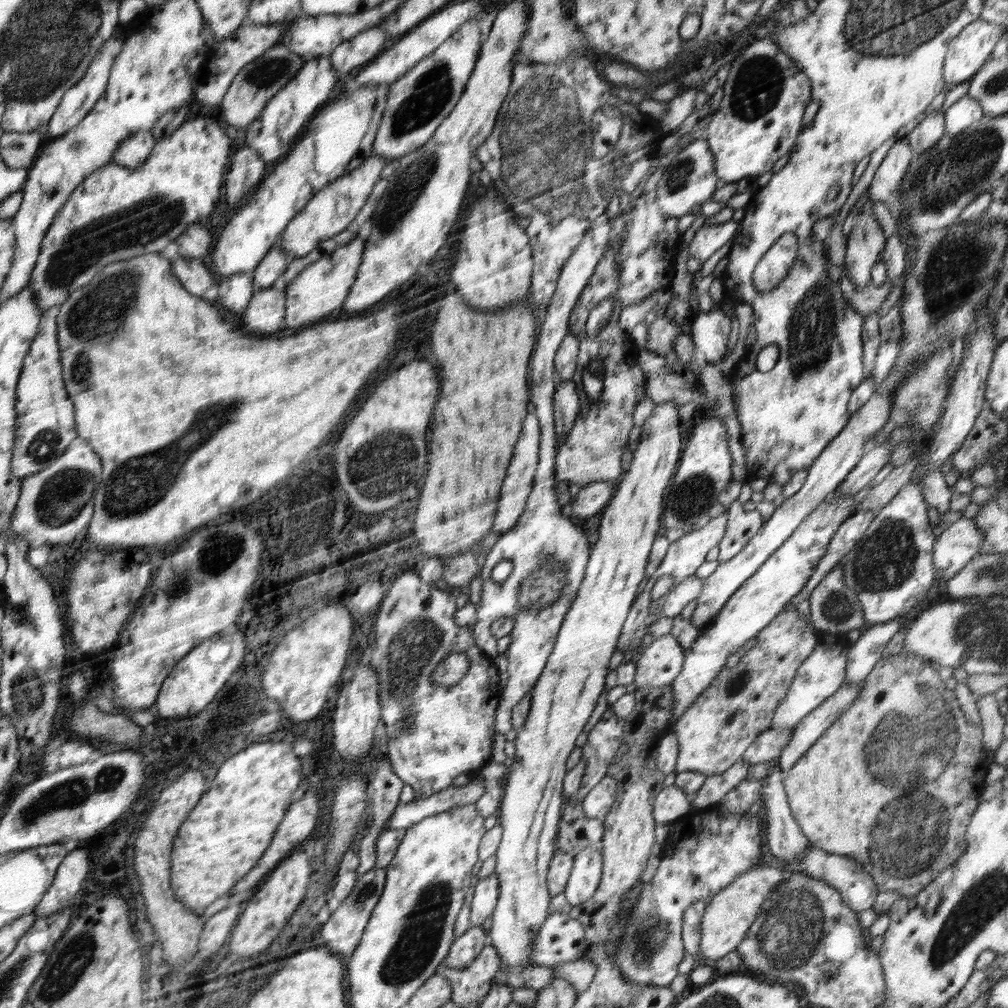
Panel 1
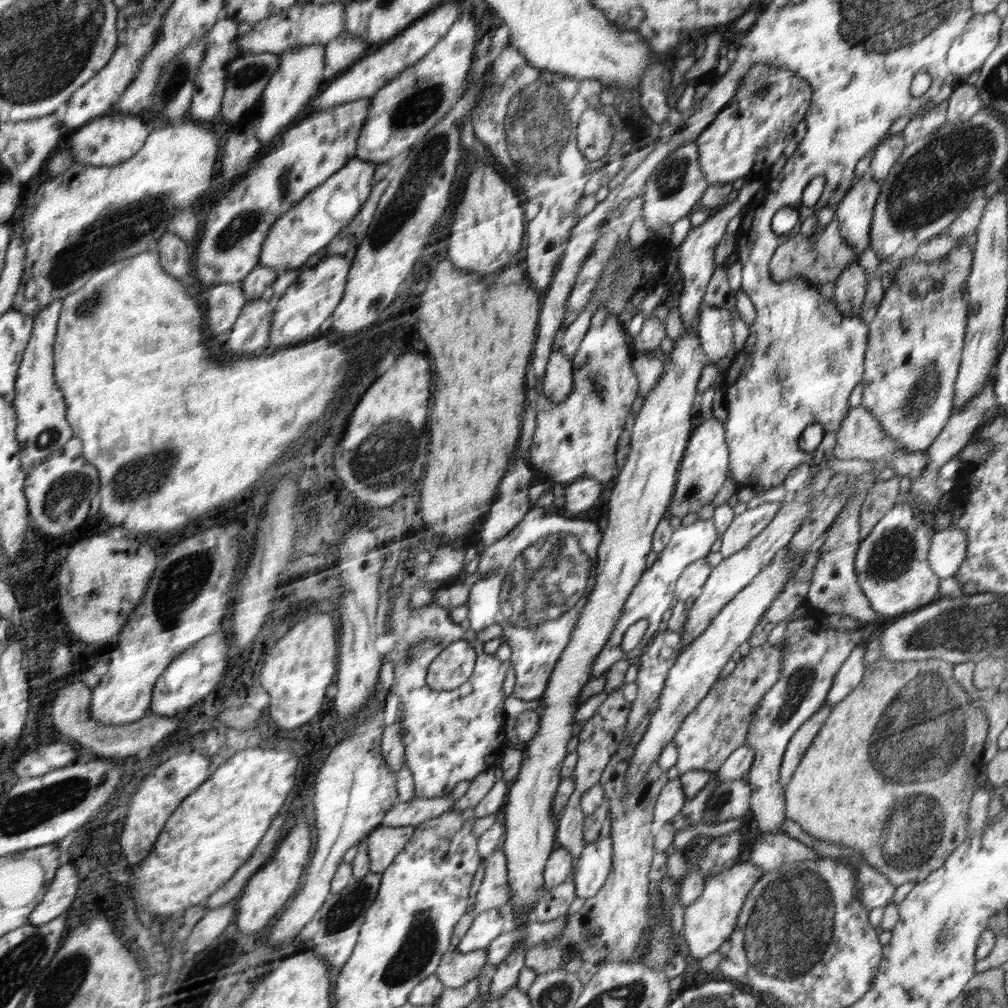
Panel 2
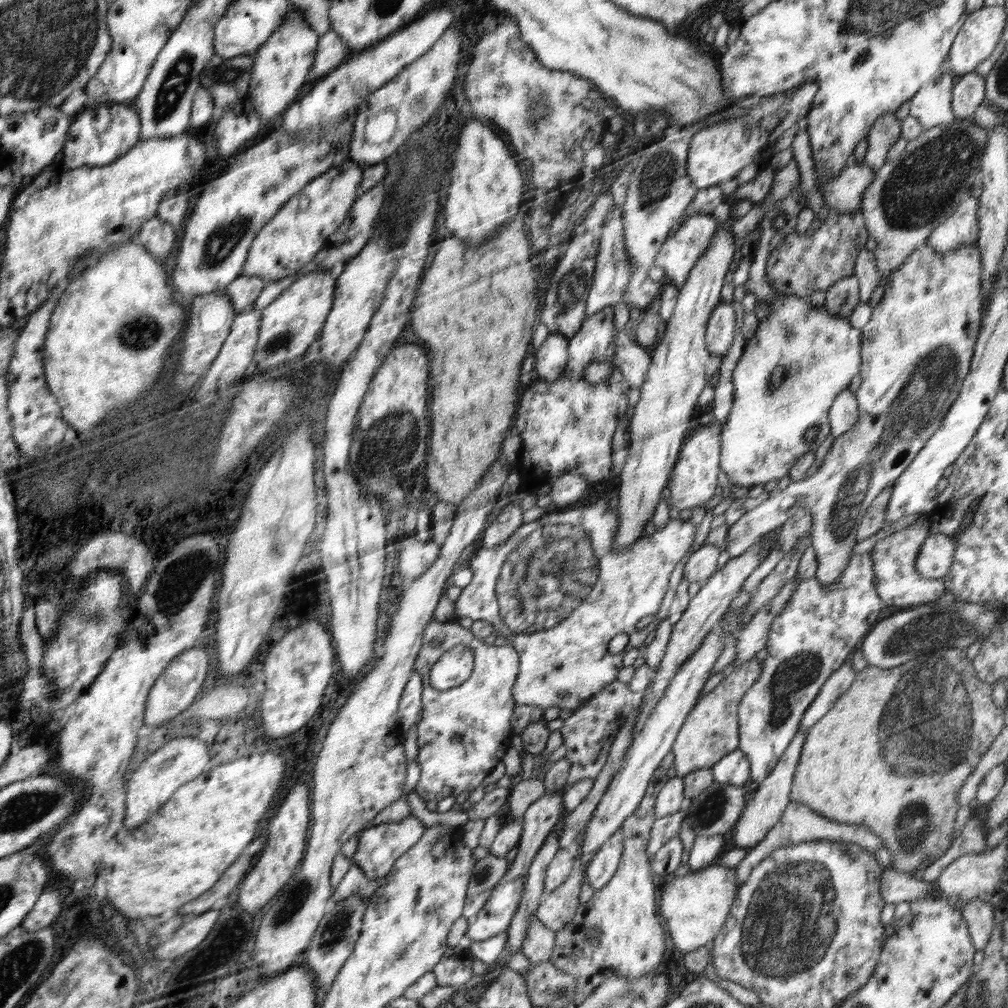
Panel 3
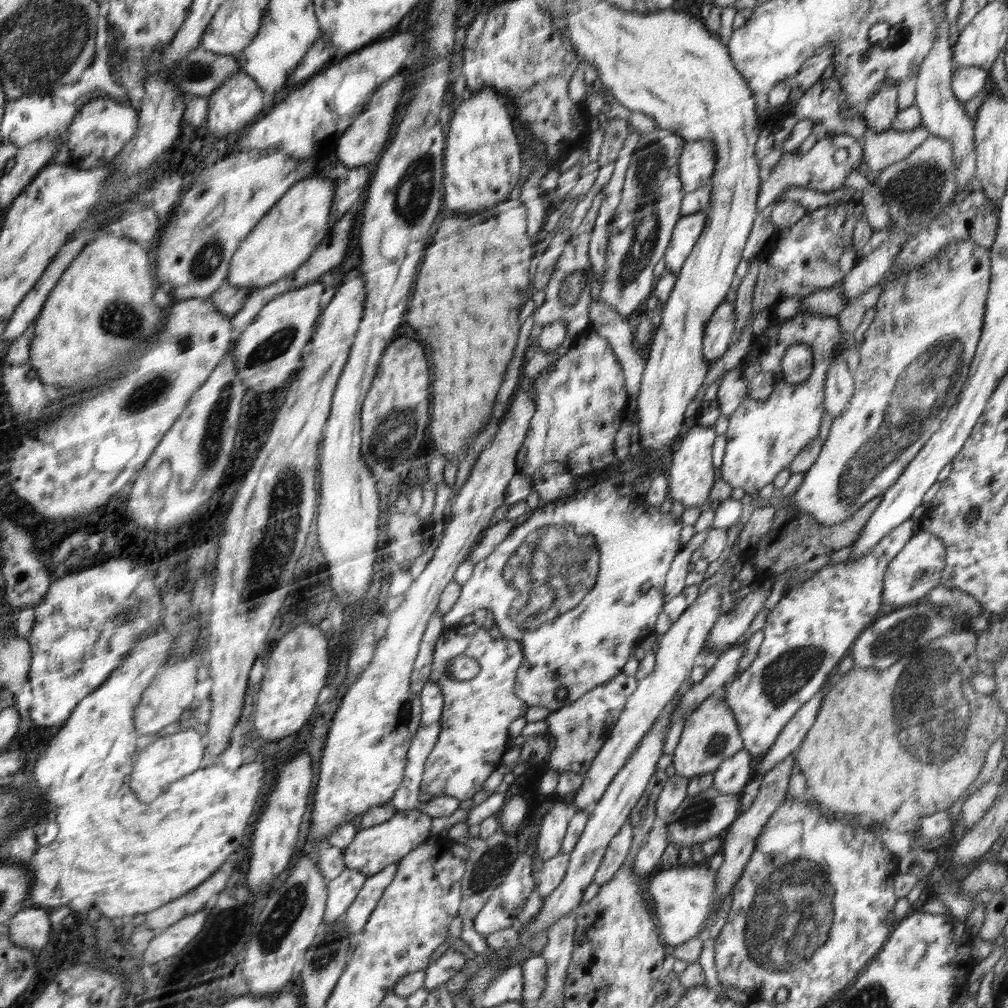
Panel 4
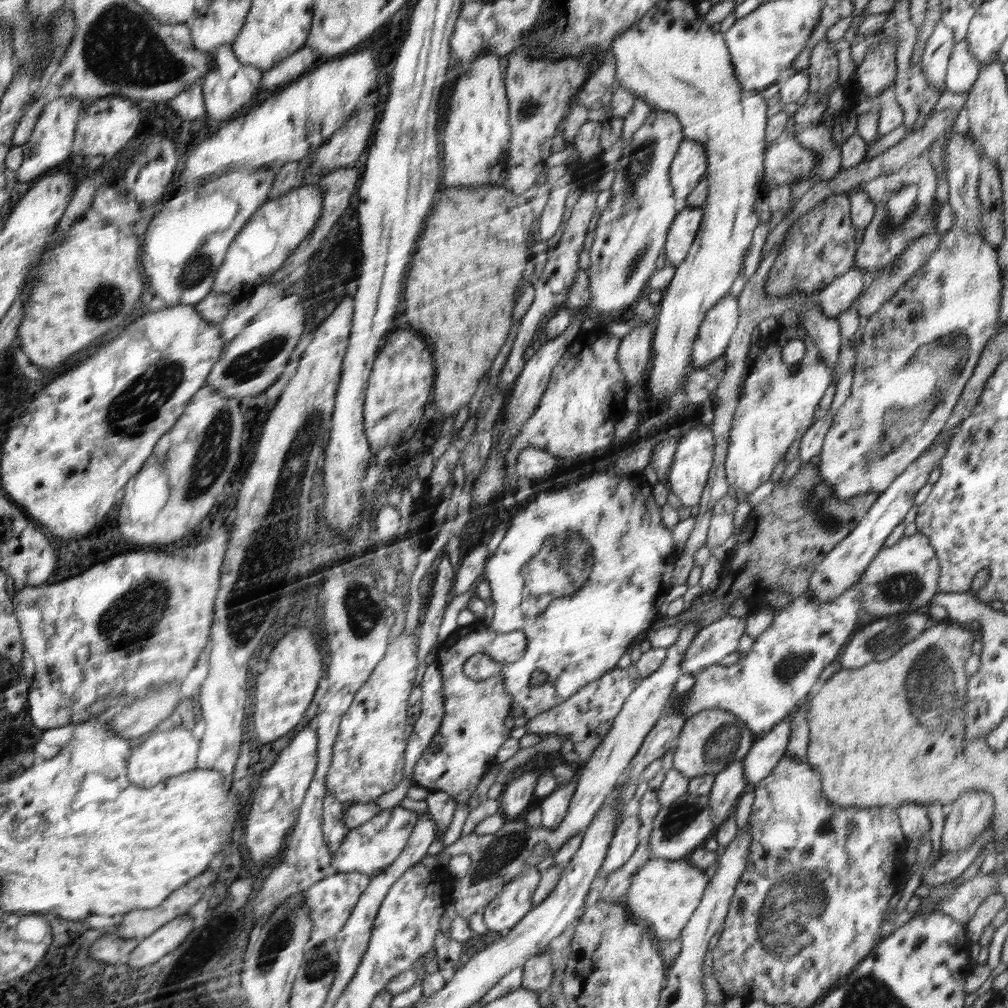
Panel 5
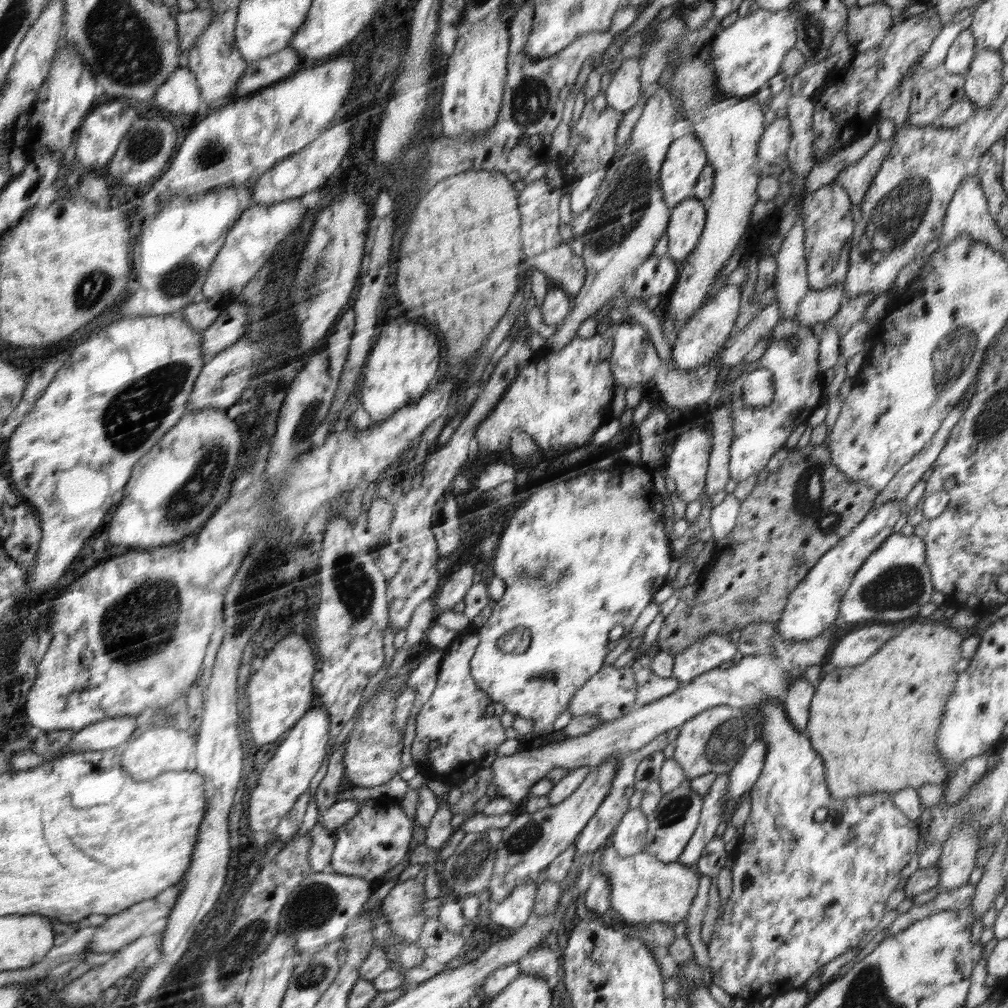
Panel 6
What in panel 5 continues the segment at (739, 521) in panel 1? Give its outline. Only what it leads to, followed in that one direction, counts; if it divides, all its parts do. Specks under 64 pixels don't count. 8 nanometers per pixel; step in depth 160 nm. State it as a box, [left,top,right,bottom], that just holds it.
[819,228,1003,503]

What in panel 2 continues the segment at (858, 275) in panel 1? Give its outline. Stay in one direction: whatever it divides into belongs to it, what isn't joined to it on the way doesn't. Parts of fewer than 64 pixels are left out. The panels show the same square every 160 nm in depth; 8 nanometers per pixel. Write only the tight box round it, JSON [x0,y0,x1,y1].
[835,178,881,257]

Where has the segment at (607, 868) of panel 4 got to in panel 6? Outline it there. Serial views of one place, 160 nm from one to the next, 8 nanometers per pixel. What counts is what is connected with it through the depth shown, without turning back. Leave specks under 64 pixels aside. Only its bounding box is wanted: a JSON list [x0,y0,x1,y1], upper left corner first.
[609,808,648,856]

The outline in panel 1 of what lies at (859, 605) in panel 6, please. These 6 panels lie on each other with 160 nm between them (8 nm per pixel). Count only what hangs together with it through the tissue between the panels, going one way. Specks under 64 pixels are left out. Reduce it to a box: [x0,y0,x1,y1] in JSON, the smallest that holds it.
[933,518,982,586]

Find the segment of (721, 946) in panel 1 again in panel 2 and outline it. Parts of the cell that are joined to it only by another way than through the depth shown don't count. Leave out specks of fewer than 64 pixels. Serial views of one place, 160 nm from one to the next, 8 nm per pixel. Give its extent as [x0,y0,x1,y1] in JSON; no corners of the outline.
[684,861,765,959]

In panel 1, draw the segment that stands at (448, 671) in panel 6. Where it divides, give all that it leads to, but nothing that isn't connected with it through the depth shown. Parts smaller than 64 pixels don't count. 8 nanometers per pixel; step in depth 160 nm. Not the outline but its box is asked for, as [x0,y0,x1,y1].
[372,568,500,800]

